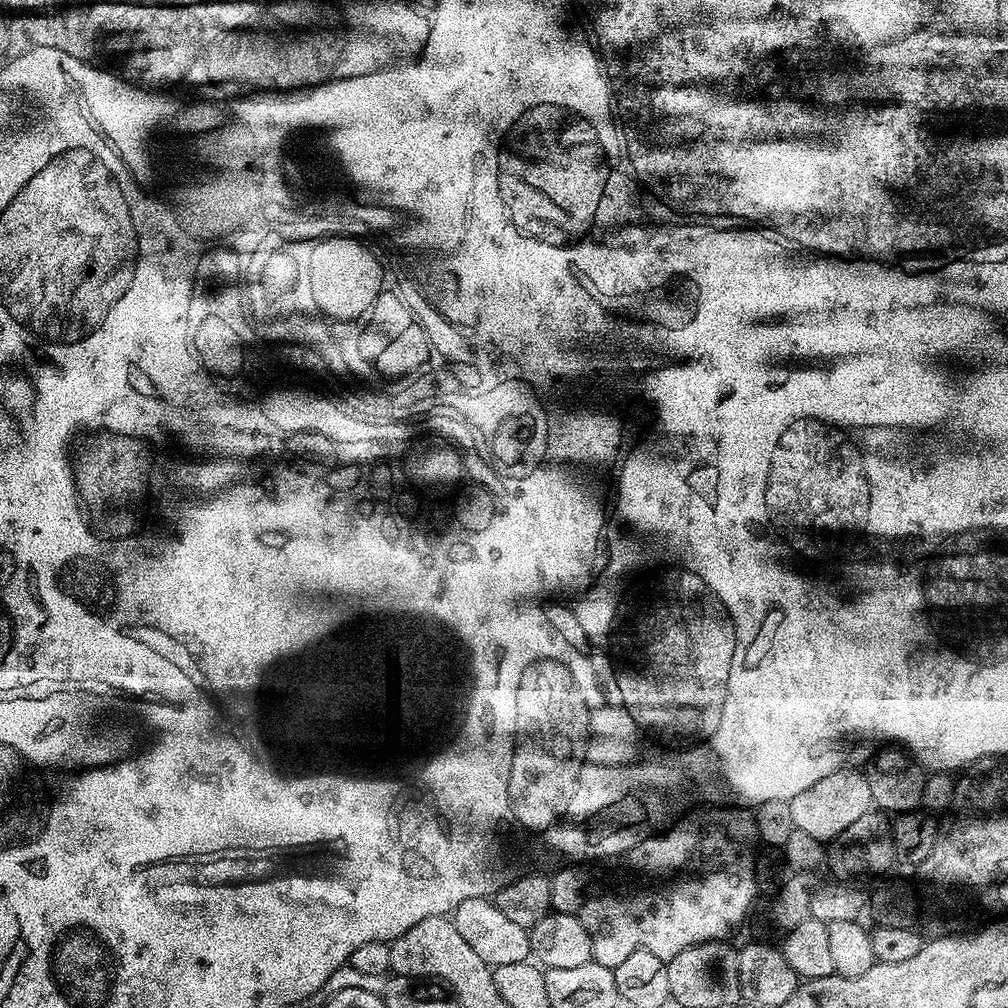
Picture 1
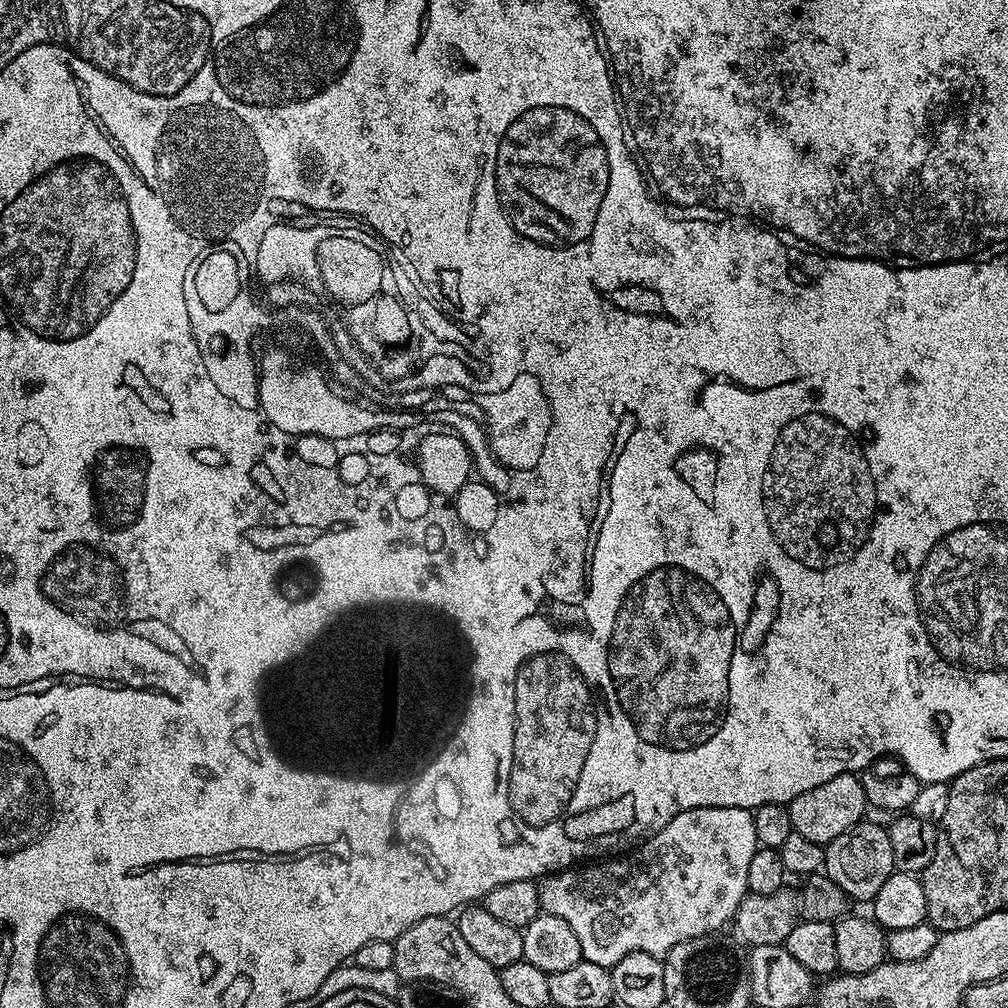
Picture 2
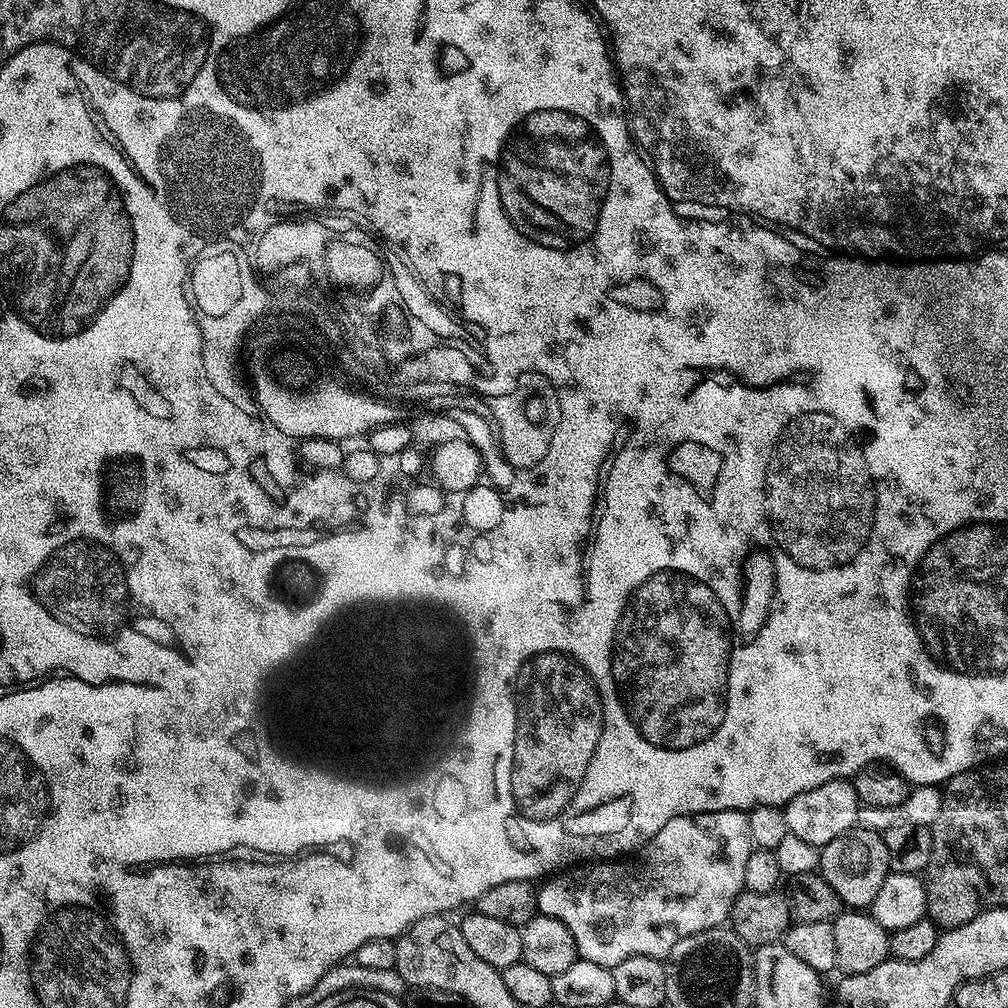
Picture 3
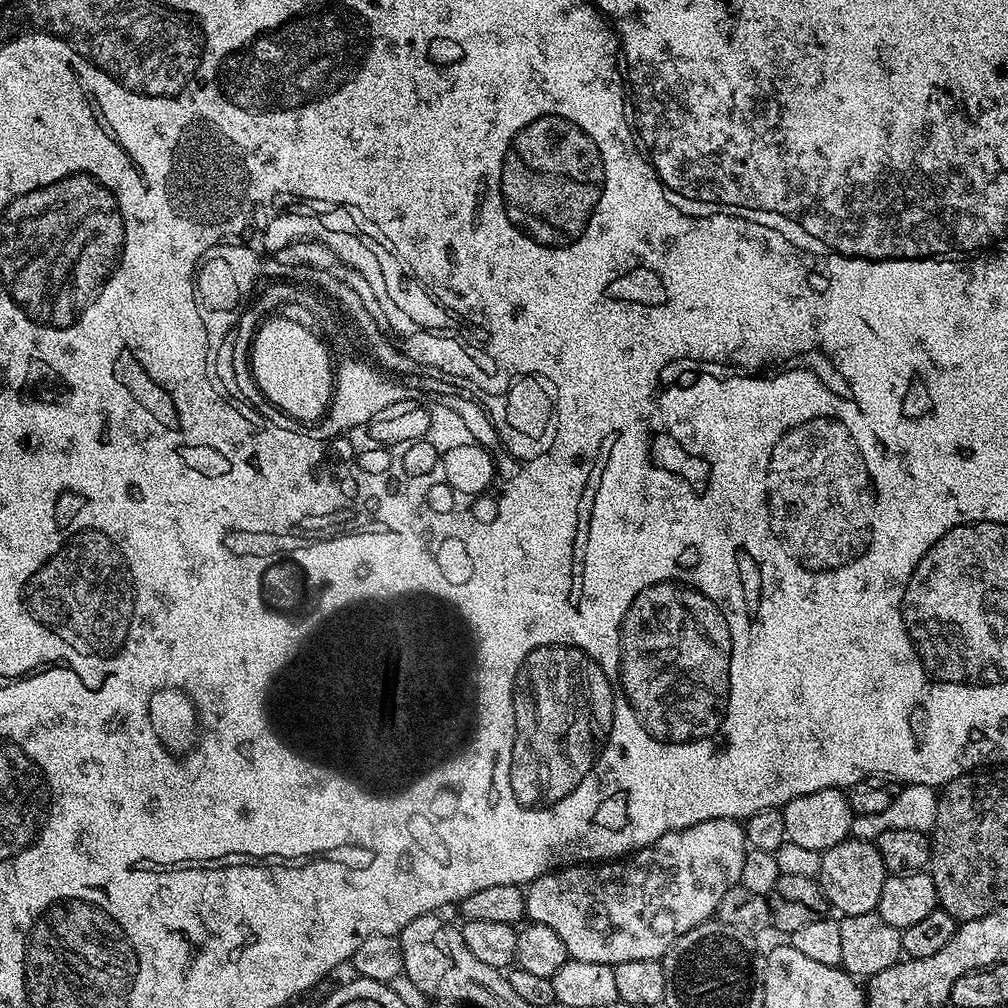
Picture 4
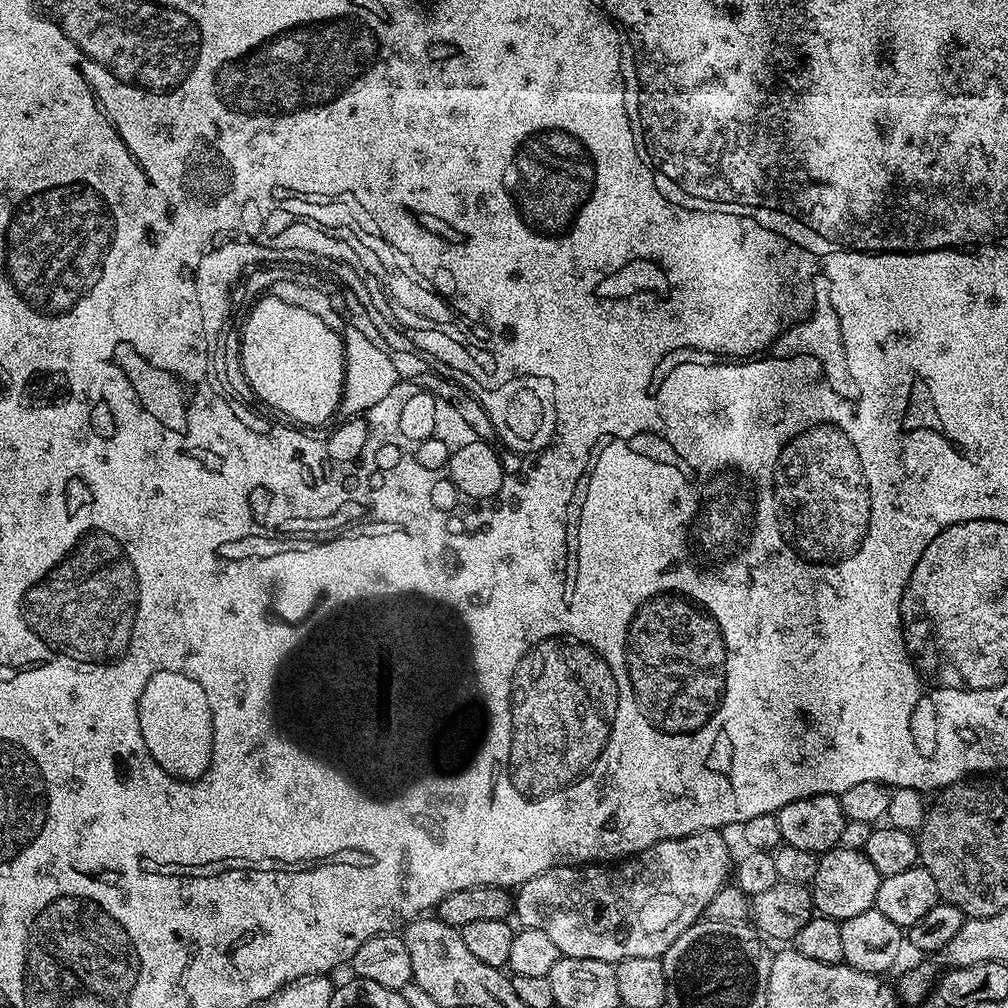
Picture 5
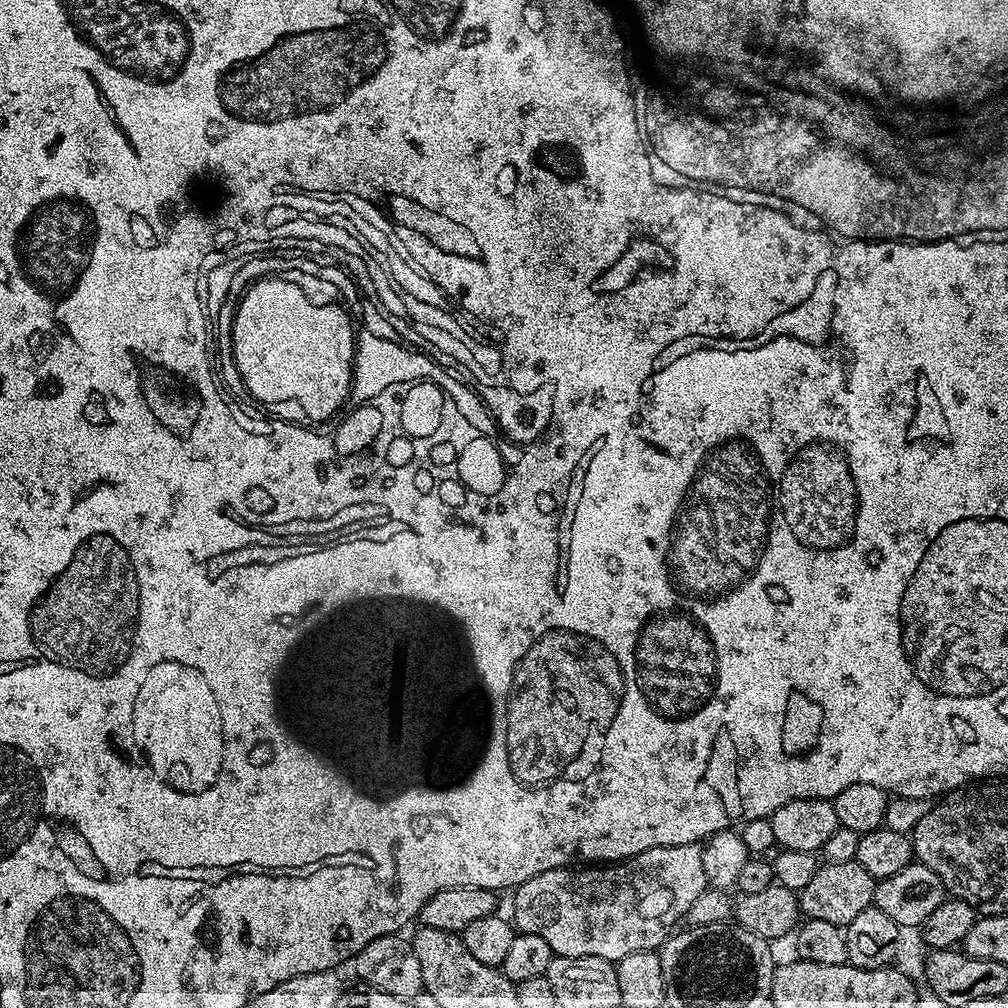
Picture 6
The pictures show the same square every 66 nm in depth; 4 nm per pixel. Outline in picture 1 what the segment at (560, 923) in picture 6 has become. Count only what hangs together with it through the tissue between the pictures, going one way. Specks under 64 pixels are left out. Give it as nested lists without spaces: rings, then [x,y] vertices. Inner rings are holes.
[[[712,806],[707,810],[696,811],[677,819],[667,830],[649,836],[638,846],[634,846],[622,856],[615,857],[611,862],[600,862],[595,866],[564,866],[561,867],[564,869],[557,876],[551,877],[552,908],[557,912],[565,912],[578,918],[578,922],[582,922],[582,926],[586,926],[586,930],[590,934],[592,959],[595,963],[613,969],[618,966],[618,962],[630,958],[630,954],[634,954],[634,950],[650,950],[650,954],[655,954],[667,962],[673,960],[678,954],[682,954],[682,950],[690,950],[690,946],[698,946],[702,942],[710,942],[711,940],[727,941],[728,935],[747,918],[752,903],[755,902],[756,896],[758,897],[756,883],[758,837],[755,819],[747,811],[736,806]]]

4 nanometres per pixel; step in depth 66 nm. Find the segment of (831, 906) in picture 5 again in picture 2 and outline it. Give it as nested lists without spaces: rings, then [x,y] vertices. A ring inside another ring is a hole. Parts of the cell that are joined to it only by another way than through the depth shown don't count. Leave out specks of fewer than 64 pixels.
[[[861,822],[850,826],[846,834],[838,834],[829,844],[823,845],[823,875],[829,876],[853,901],[870,902],[882,890],[882,882],[896,871],[894,850],[890,850],[890,834],[883,824]]]

